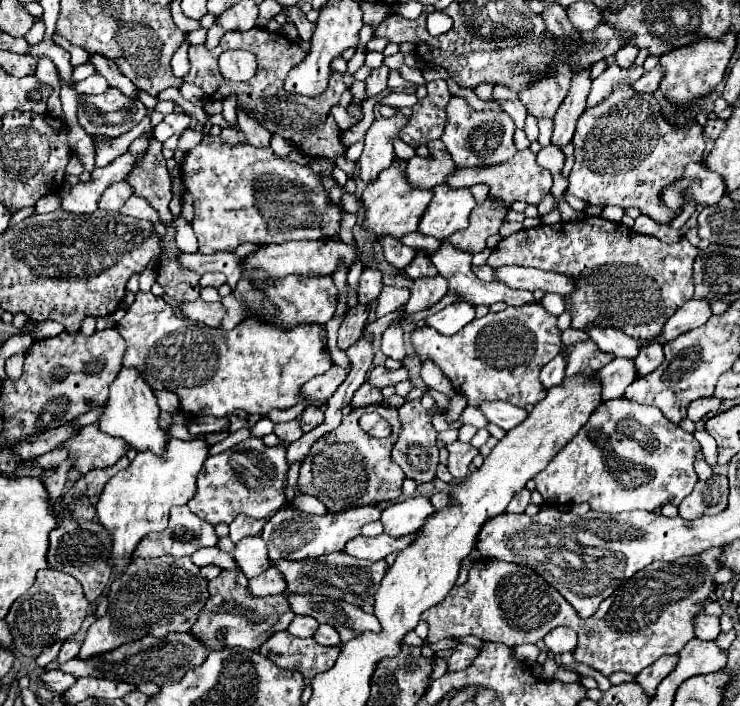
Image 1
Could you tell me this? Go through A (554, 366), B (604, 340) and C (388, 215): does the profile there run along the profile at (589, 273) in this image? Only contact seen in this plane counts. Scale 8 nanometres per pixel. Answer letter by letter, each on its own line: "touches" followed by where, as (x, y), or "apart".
A: apart
B: touches (618, 330)
C: apart

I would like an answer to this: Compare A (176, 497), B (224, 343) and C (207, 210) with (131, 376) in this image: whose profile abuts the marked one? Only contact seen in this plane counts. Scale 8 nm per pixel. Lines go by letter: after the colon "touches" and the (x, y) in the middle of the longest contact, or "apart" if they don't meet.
A: touches (154, 452)
B: touches (141, 374)
C: apart

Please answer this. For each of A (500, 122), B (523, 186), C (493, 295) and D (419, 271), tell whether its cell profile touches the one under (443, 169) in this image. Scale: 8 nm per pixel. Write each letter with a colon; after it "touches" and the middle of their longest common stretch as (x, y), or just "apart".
A: touches (449, 153)
B: touches (451, 175)
C: apart
D: apart

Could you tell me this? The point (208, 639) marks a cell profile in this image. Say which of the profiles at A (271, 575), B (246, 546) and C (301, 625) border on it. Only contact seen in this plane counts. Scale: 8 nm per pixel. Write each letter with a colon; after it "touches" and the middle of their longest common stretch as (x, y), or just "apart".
A: touches (261, 596)
B: touches (243, 572)
C: touches (290, 622)

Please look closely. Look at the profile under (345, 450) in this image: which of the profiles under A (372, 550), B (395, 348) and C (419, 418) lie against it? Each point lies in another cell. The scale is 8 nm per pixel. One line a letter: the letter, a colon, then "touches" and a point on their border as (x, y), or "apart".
A: apart
B: apart
C: touches (395, 443)

